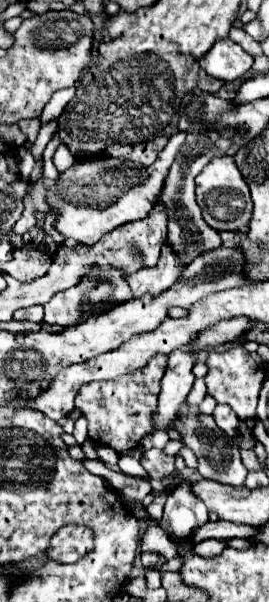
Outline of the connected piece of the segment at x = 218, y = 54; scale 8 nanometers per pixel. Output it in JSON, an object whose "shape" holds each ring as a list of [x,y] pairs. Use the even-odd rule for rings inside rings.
{"shape":[[[225,38],[225,40],[219,40],[199,60],[199,64],[209,76],[231,82],[231,80],[241,78],[253,66],[253,58],[239,44]]]}

